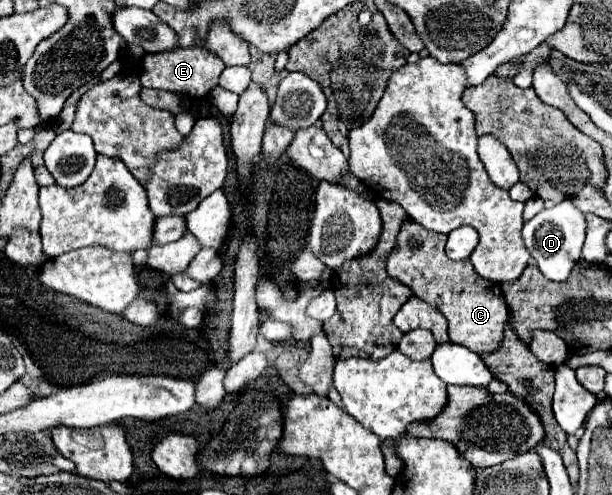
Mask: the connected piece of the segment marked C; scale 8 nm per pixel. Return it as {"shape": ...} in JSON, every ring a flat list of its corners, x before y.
{"shape":[[405,221,397,237,397,245,387,257,387,273,407,285,415,297,439,307,449,321,451,343,463,345,475,353,495,351,503,339,503,325,509,319,509,309,501,295,501,287,479,277,469,259,451,261,445,255,447,235,429,231,419,223]]}

